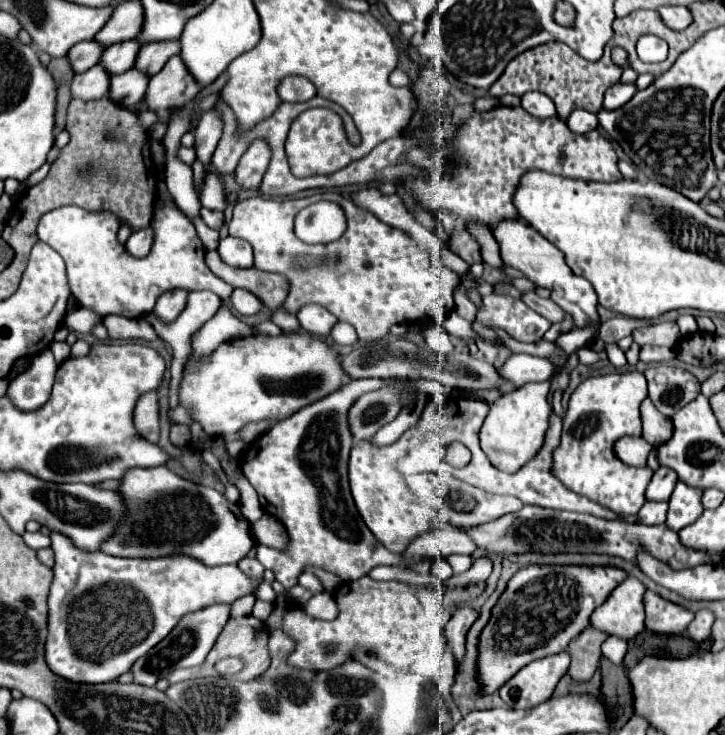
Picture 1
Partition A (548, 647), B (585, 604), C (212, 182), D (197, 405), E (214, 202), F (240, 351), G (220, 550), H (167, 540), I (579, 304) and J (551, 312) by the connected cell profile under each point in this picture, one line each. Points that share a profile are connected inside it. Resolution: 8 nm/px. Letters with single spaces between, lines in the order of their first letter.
A B
C E
D F
G H
I
J

